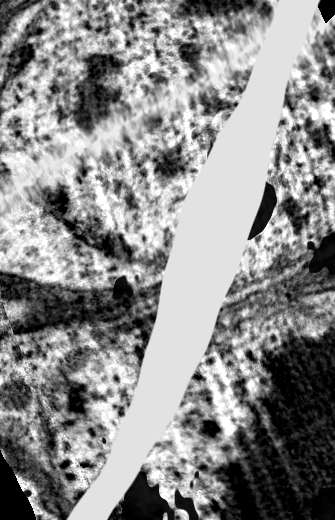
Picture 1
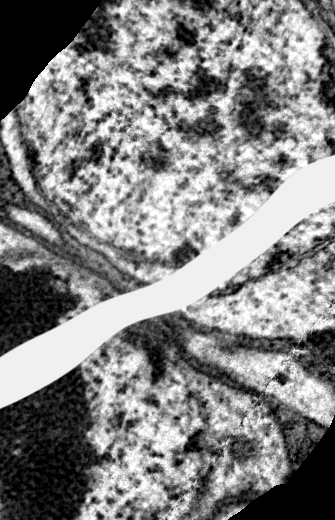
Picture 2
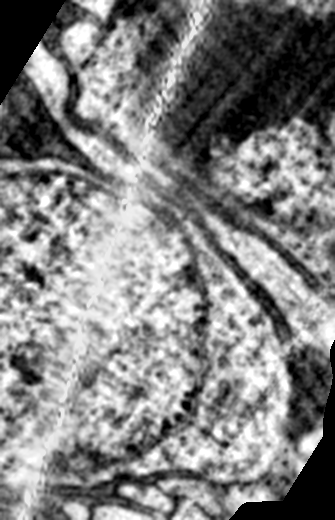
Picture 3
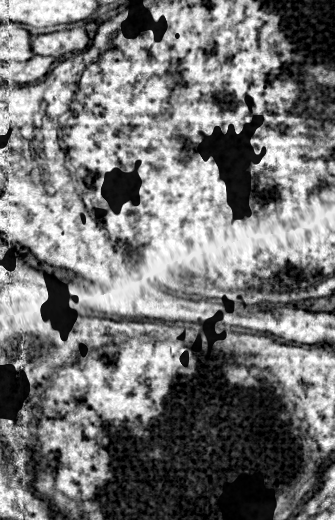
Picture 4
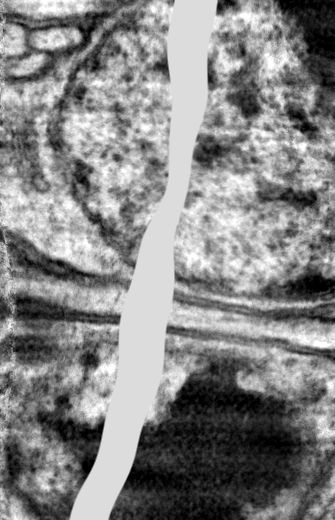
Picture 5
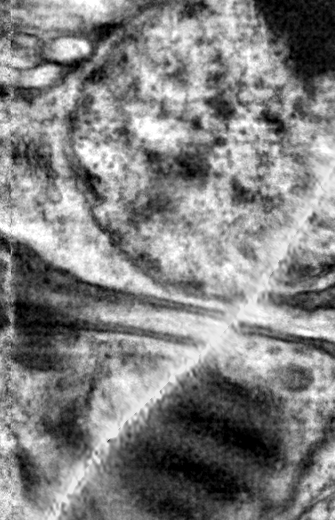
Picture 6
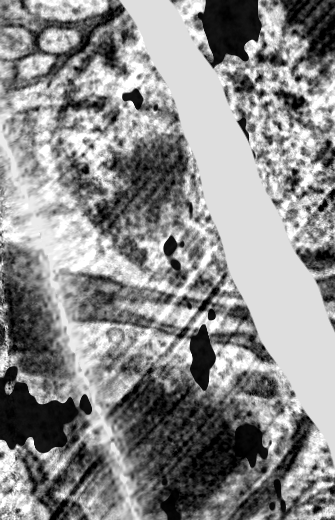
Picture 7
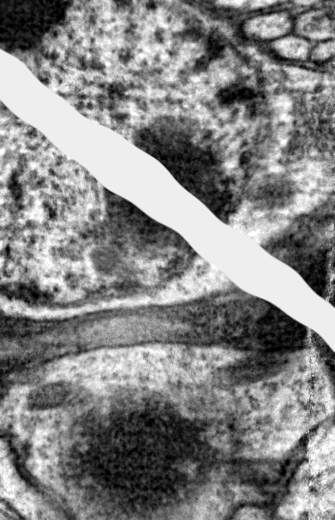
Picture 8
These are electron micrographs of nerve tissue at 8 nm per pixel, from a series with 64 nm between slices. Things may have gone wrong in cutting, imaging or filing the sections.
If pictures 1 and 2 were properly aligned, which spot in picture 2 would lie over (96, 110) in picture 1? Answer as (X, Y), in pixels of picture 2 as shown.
(244, 119)

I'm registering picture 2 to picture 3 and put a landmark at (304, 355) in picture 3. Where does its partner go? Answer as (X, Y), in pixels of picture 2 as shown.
(310, 354)

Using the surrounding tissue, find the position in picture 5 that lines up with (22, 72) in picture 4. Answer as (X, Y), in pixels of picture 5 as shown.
(15, 66)

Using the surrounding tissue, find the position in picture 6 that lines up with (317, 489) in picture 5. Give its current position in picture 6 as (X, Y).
(308, 479)

